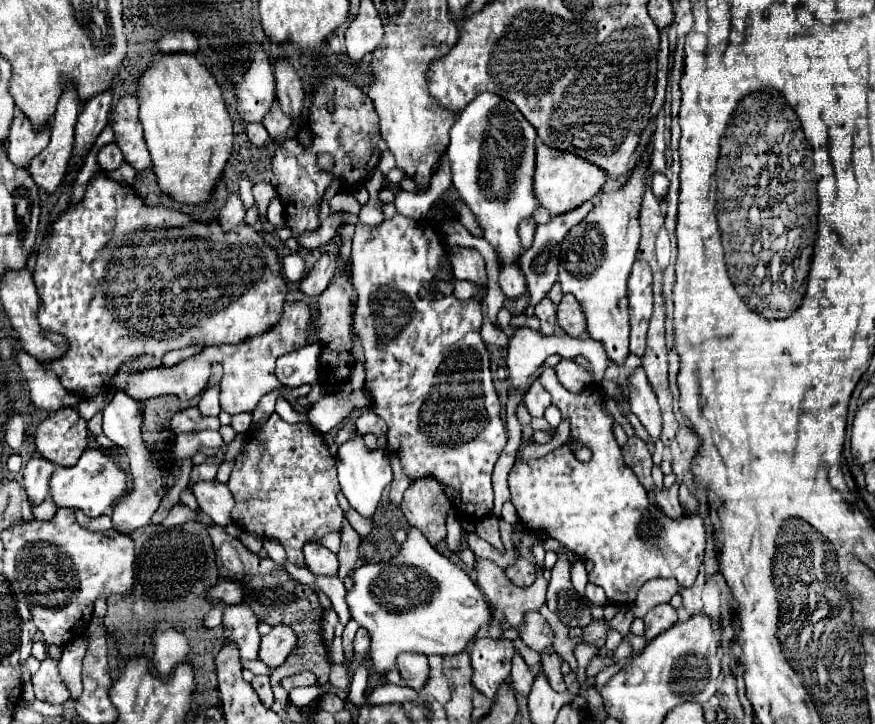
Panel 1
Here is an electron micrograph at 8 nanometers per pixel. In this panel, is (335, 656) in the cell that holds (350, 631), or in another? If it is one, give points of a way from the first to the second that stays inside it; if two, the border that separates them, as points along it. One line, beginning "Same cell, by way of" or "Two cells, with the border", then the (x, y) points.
Two cells, with the border (341, 636), (347, 658), (347, 662), (344, 665)

